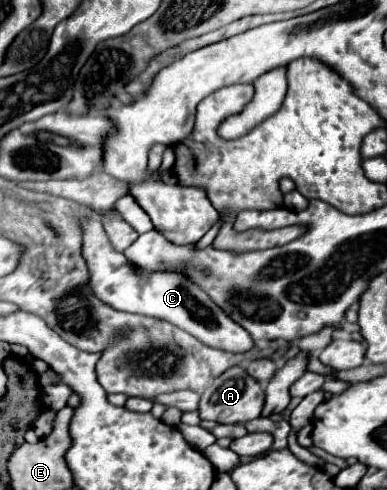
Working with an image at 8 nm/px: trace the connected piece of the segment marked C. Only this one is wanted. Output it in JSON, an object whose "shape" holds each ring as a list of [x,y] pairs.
{"shape":[[[99,219],[85,221],[83,235],[83,257],[91,267],[91,289],[95,291],[95,295],[99,295],[99,299],[111,303],[111,307],[127,313],[165,319],[215,349],[241,353],[253,347],[251,335],[247,335],[247,331],[243,331],[243,327],[239,327],[235,321],[227,319],[227,315],[223,315],[223,311],[219,311],[219,307],[211,303],[211,299],[207,299],[203,291],[199,291],[199,287],[187,281],[187,277],[173,273],[149,275],[147,271],[139,271],[137,267],[133,267],[123,253],[113,249]]]}

